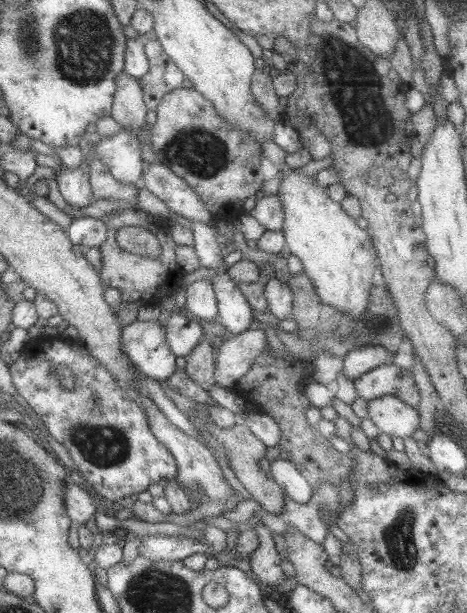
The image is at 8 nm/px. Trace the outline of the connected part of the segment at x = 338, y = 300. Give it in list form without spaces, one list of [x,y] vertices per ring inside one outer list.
[[[288,169],[290,173],[283,176],[278,184],[277,195],[283,208],[283,232],[288,252],[300,260],[301,270],[314,285],[316,294],[322,304],[328,304],[341,314],[347,314],[354,321],[363,320],[370,289],[376,282],[375,270],[379,266],[377,254],[366,230],[359,228],[354,219],[346,215],[340,202],[332,201],[325,188],[316,185],[315,174],[305,174],[303,170]]]

